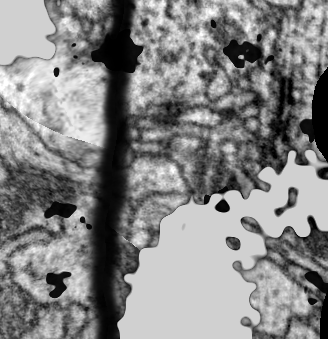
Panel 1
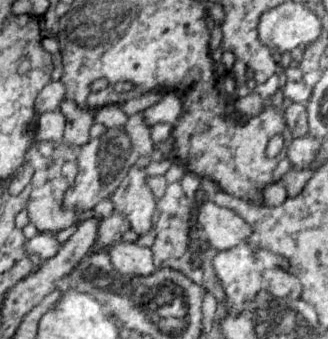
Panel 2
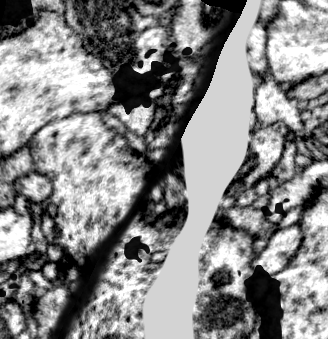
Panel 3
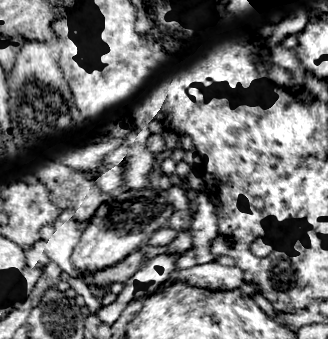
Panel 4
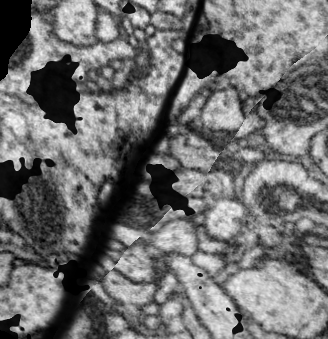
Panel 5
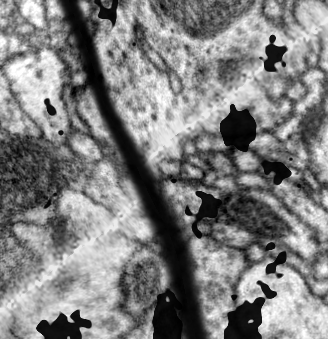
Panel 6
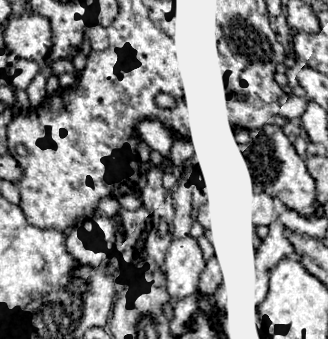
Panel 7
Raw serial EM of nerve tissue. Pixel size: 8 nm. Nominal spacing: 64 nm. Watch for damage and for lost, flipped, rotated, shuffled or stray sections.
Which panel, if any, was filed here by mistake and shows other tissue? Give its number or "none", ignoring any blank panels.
none

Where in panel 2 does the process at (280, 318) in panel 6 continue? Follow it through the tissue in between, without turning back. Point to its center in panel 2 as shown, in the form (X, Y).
(73, 334)

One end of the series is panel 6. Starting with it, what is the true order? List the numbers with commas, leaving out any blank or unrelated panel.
6, 1, 4, 3, 7, 5, 2

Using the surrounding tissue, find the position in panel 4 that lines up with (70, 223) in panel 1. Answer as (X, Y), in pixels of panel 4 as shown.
(143, 56)

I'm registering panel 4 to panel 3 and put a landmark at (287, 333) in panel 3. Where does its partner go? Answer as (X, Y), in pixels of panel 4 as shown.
(285, 338)

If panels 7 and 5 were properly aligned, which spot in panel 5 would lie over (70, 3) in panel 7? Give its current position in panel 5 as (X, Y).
(30, 57)

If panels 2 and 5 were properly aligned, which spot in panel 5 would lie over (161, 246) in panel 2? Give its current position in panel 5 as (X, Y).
(214, 190)

